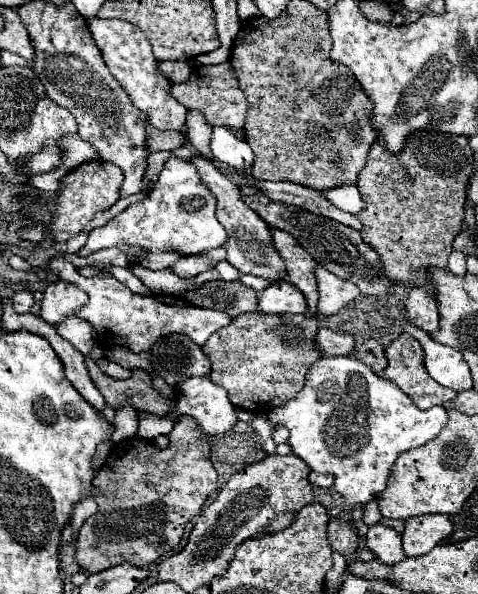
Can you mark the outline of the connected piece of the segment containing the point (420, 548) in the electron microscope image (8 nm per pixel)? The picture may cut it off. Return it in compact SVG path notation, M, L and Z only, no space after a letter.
M424 514L418 518L408 518L402 534L402 548L406 556L424 556L450 532L452 522L448 516Z

